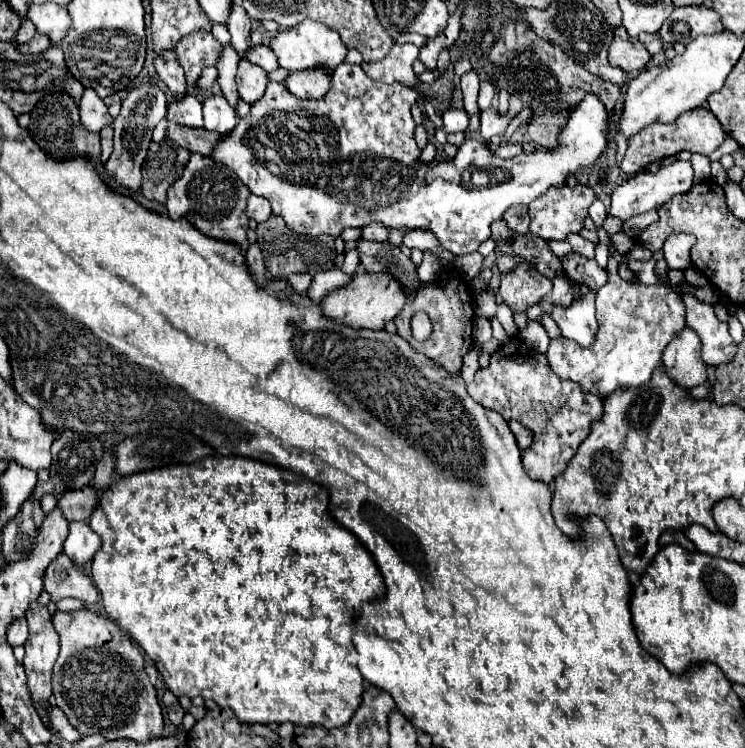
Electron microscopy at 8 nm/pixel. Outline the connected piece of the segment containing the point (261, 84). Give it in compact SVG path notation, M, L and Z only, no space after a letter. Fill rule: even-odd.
M241 60L239 62L239 70L237 70L237 90L239 90L239 96L245 102L253 104L253 102L261 100L263 94L265 94L267 84L269 84L267 72L261 66L257 66L257 64L249 62L249 60Z

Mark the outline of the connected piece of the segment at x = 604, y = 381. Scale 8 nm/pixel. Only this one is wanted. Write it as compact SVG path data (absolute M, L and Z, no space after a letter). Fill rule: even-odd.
M613 268L609 282L597 290L597 322L599 322L599 330L595 334L595 342L589 348L583 348L577 342L561 336L557 340L551 340L547 350L547 360L551 370L559 378L573 380L585 392L605 398L617 388L635 388L649 380L651 372L657 366L661 366L661 352L665 350L669 340L685 326L685 306L681 304L681 296L673 288L631 284L621 280L617 274L617 268Z

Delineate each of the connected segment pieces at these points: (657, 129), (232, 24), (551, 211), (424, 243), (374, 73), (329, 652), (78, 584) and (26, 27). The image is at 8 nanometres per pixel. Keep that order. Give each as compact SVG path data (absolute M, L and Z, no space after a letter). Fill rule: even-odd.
M701 106L701 108L695 108L693 112L687 112L685 116L679 116L673 124L659 124L653 128L645 128L637 136L633 136L633 140L629 140L627 154L625 154L623 162L619 164L619 168L623 174L633 176L637 172L643 172L647 168L647 164L673 156L681 150L691 150L691 152L709 156L713 150L717 150L723 144L723 140L725 140L725 130L721 128L719 120L713 116L713 112L709 108Z
M231 4L231 12L227 16L227 28L231 34L233 48L237 48L239 56L243 56L251 48L251 38L249 38L251 18L247 16L247 12L241 6Z
M579 184L577 188L553 188L553 192L547 192L545 196L537 198L533 204L529 204L529 216L531 216L531 234L541 236L543 240L565 240L567 234L579 232L583 228L583 218L587 216L589 206L597 200L597 192L587 186Z
M411 230L405 234L403 238L403 244L409 246L409 248L419 248L419 250L431 250L435 252L435 256L439 260L447 260L447 262L455 262L457 256L445 252L443 246L439 246L439 240L435 236L431 236L429 230Z
M413 44L393 46L385 60L376 62L363 62L363 70L369 77L377 82L393 84L401 82L405 86L419 86L419 78L413 72L413 62L419 56L419 48Z
M207 456L193 464L173 464L123 476L103 492L89 520L91 530L97 532L103 542L93 556L93 582L103 596L107 614L119 624L119 628L129 632L129 636L157 664L159 674L175 696L211 698L219 708L231 708L237 720L247 724L293 722L301 726L343 726L359 708L363 692L357 650L351 642L355 608L361 608L371 598L379 598L385 588L369 550L363 548L349 530L325 514L325 504L329 504L329 492L325 492L323 486L285 468L241 456Z
M63 552L45 570L43 590L51 596L53 602L59 602L61 598L71 596L93 606L99 598L97 588L93 586L91 578L79 572L75 564Z
M25 18L25 20L21 22L21 26L19 26L19 30L17 30L15 42L17 42L17 44L27 44L27 42L33 38L33 34L35 34L35 26L33 26L31 20Z

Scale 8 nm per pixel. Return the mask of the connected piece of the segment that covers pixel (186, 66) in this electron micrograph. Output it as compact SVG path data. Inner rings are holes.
M197 30L185 40L179 40L175 46L179 64L185 70L185 78L189 86L195 86L195 80L201 76L203 68L215 66L217 56L221 52L221 44L213 38L209 30Z

